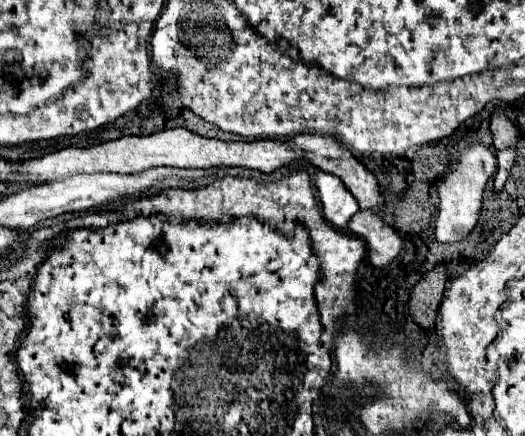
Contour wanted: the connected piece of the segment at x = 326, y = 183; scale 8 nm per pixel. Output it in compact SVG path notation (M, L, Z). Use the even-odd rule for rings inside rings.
M319 172L319 194L321 194L323 216L333 226L347 228L351 216L359 212L359 204L355 196L349 190L345 190L341 180L325 172Z

